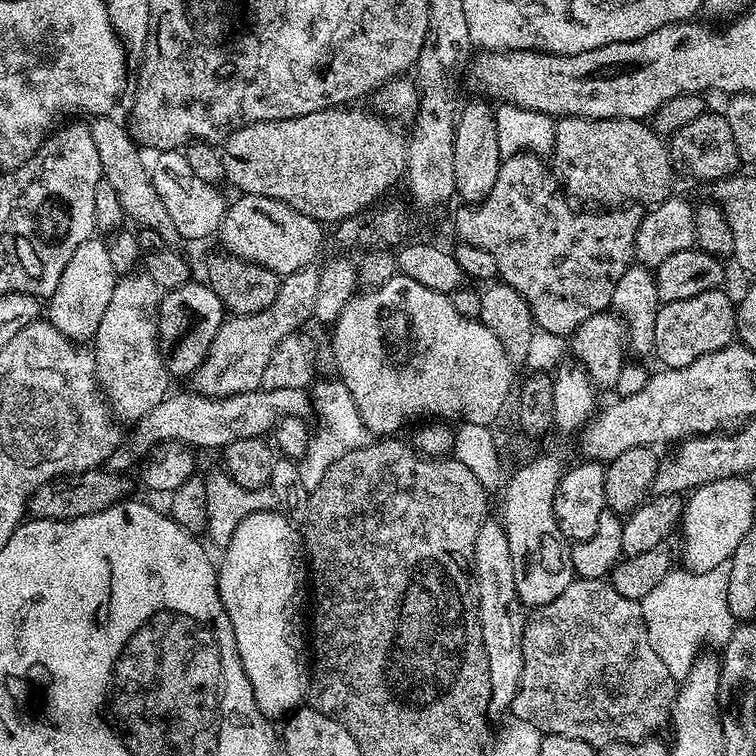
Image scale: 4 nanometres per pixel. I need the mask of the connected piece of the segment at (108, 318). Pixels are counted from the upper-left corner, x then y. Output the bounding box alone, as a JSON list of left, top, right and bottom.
[94,276,170,422]

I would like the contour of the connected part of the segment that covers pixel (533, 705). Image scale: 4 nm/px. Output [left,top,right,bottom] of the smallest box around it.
[510,579,678,750]

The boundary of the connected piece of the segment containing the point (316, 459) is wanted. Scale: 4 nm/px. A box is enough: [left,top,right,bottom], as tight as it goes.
[298,378,370,490]

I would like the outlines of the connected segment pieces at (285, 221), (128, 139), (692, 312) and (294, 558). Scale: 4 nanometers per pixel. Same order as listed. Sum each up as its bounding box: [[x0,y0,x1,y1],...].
[[218,195,325,278],[88,115,182,248],[654,288,737,368],[218,512,310,720]]

